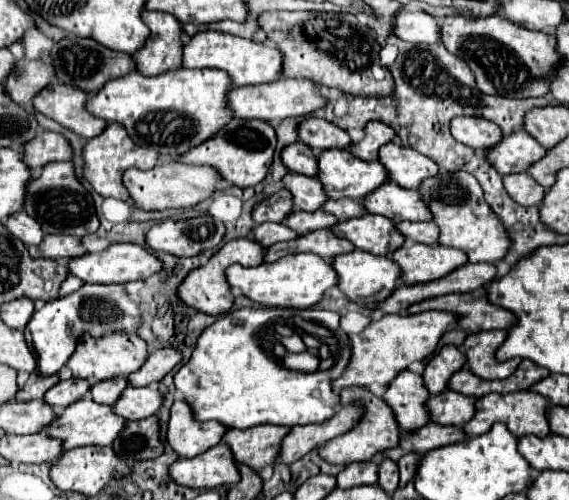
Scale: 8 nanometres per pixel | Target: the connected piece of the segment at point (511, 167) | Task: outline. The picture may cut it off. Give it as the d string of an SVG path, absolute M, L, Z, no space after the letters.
M516 131L508 137L504 137L496 147L486 151L488 161L502 173L522 173L528 171L528 167L538 161L542 155L546 155L546 149L530 137L526 131Z

